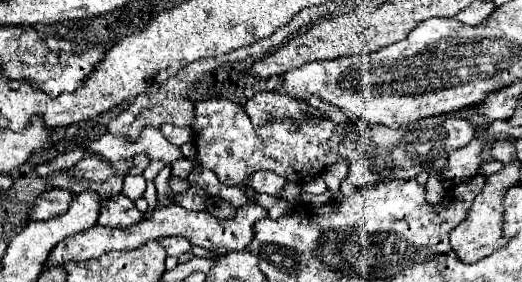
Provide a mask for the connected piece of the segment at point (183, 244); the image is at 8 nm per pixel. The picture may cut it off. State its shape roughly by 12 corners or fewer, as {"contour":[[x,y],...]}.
{"contour":[[181,236],[159,238],[167,256],[189,252],[191,244]]}

